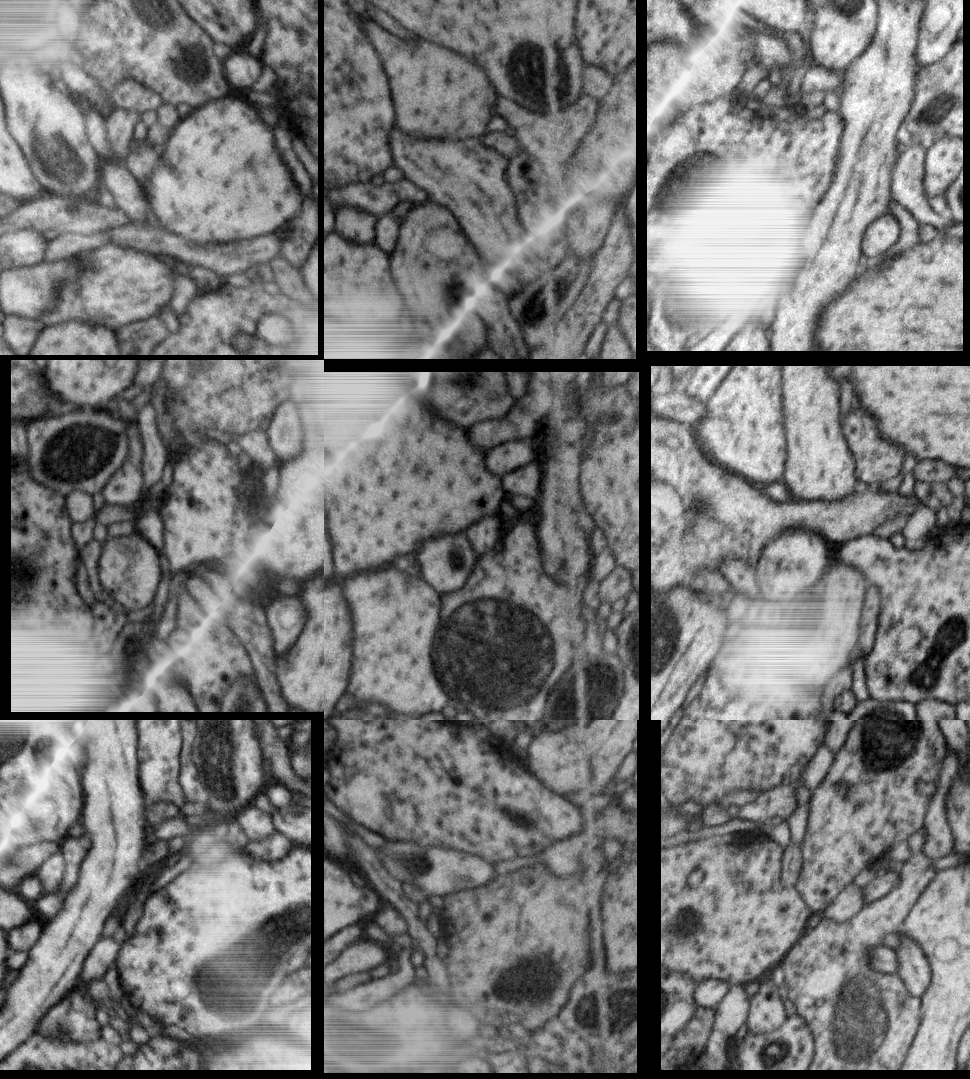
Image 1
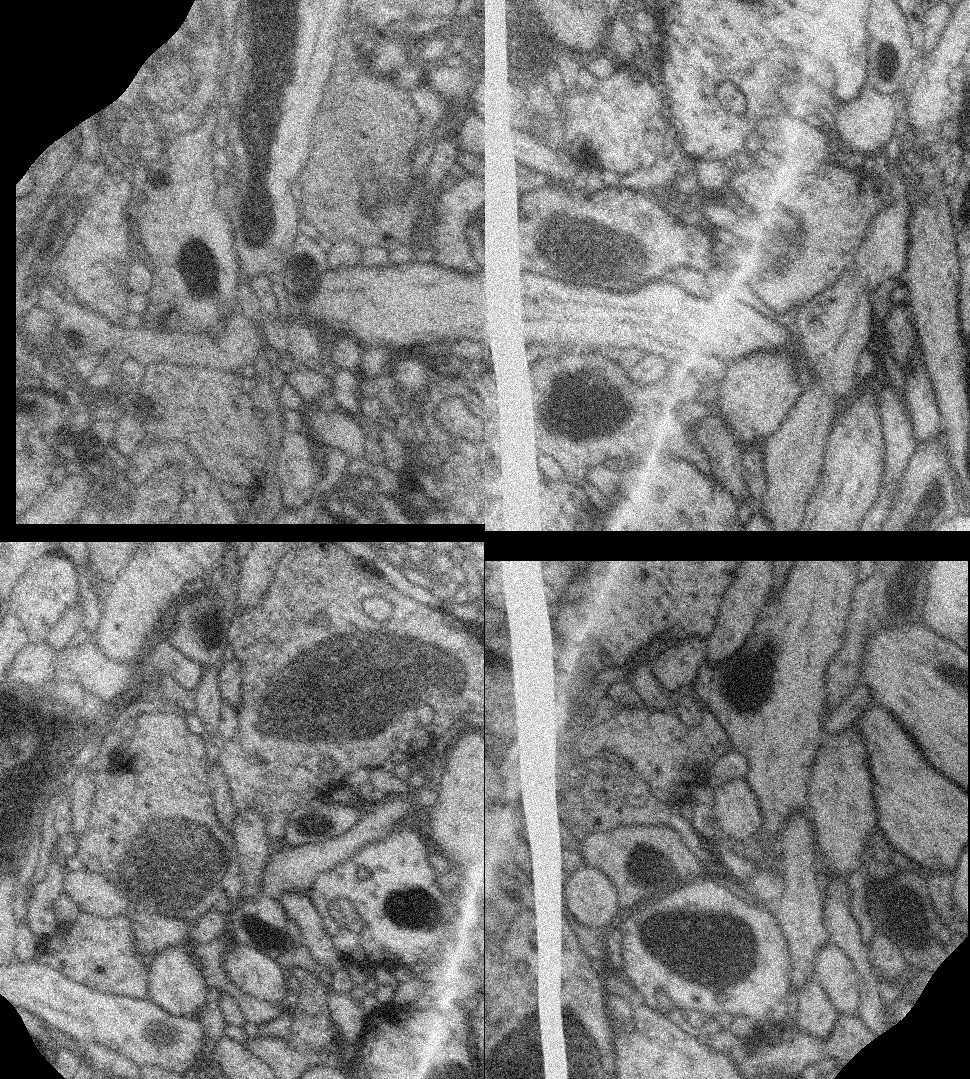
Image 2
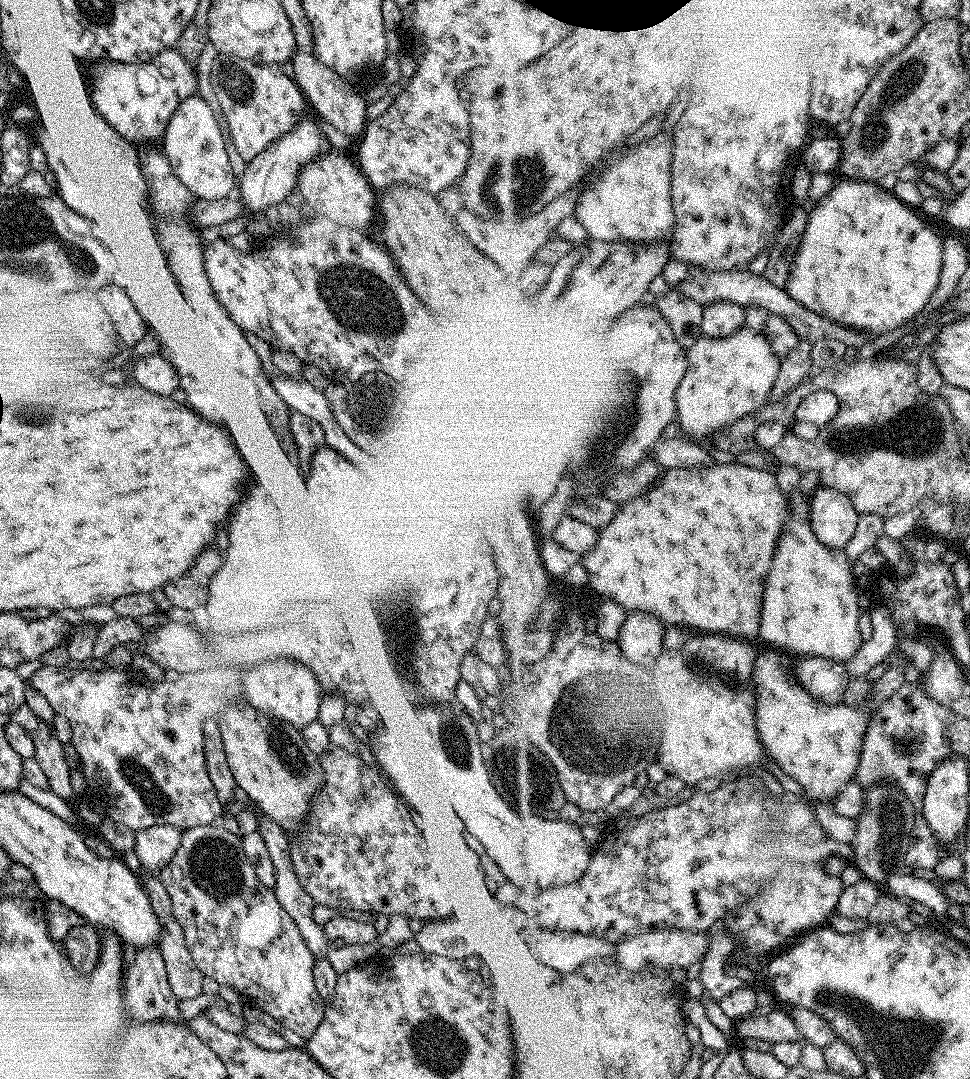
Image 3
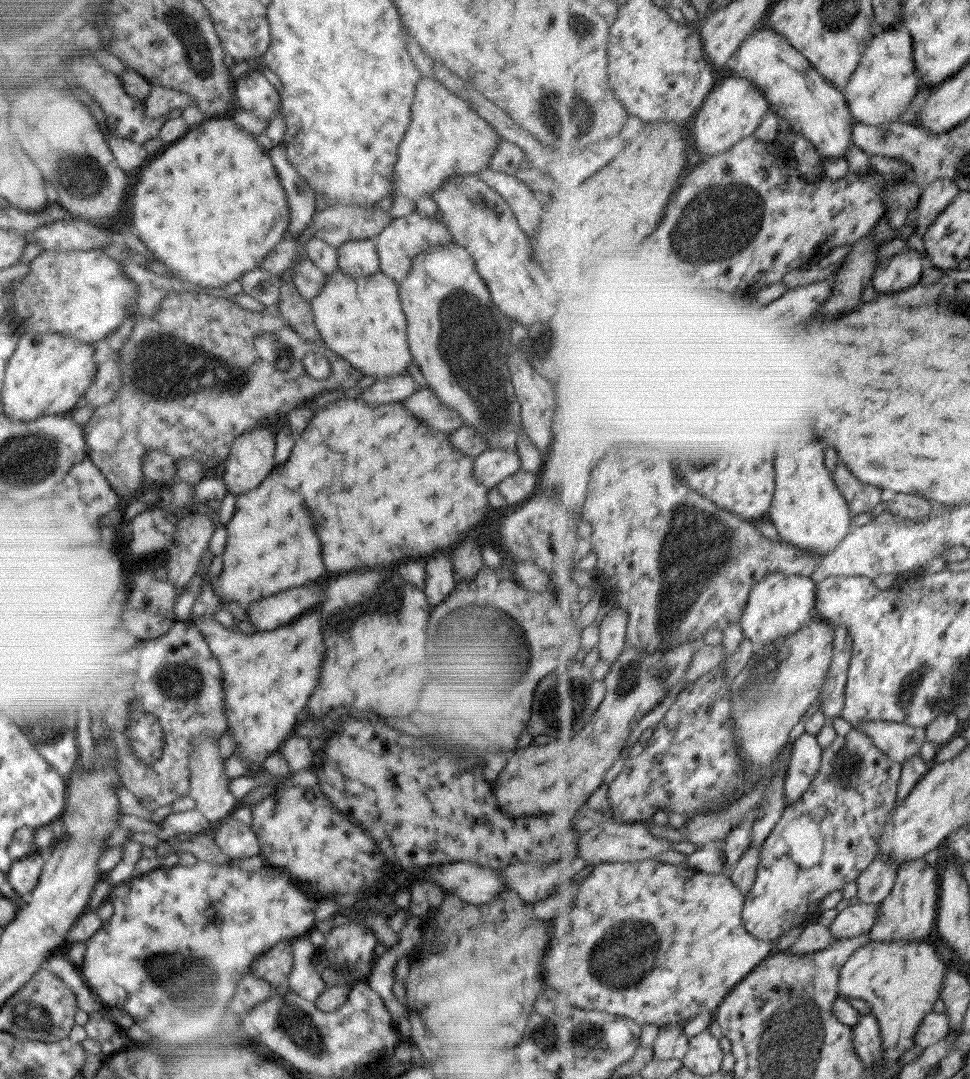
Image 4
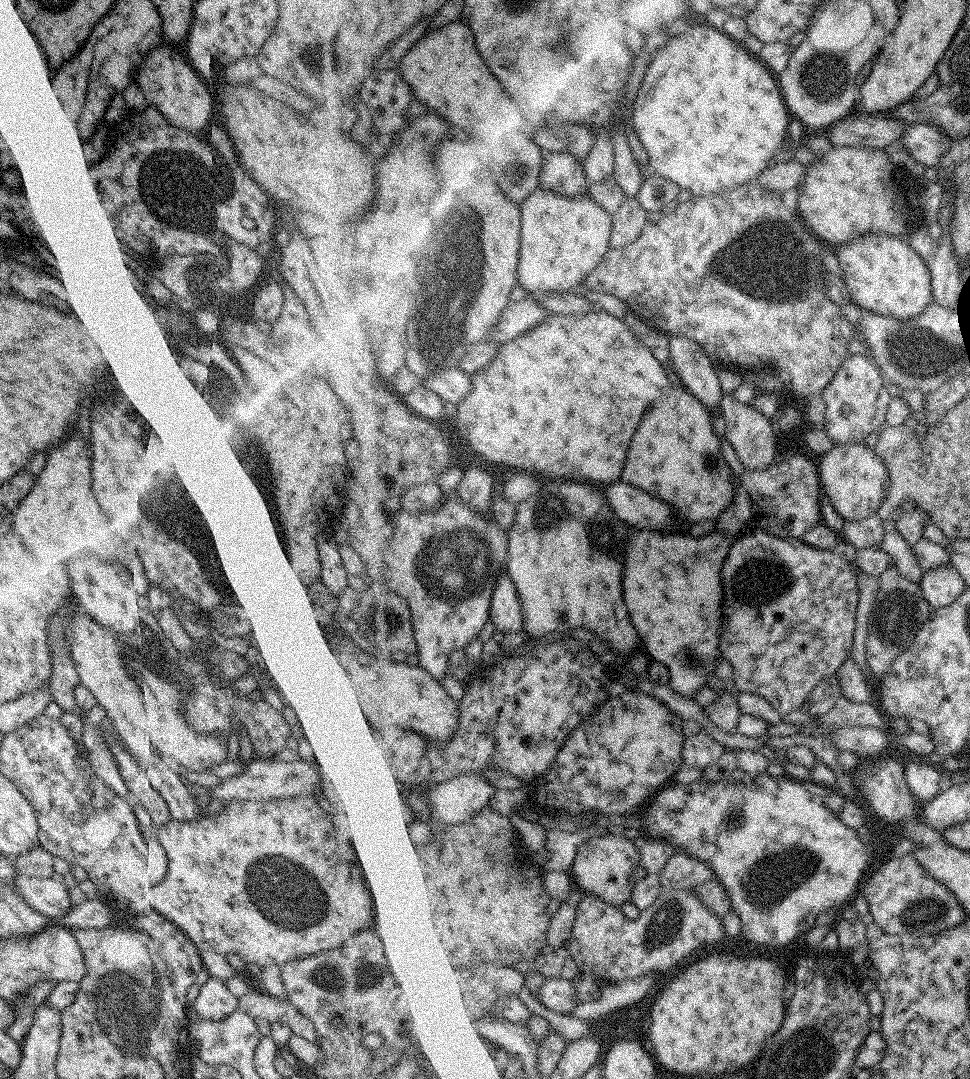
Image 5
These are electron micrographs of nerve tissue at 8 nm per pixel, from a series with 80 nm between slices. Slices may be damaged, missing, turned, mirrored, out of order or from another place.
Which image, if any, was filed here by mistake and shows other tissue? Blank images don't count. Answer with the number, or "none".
2

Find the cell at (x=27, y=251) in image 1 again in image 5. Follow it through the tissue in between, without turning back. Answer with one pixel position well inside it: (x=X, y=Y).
(x=927, y=145)

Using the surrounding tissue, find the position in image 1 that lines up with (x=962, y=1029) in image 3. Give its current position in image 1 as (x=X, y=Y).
(x=166, y=970)

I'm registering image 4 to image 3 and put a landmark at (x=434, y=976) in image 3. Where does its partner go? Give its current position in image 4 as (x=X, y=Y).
(x=630, y=886)

